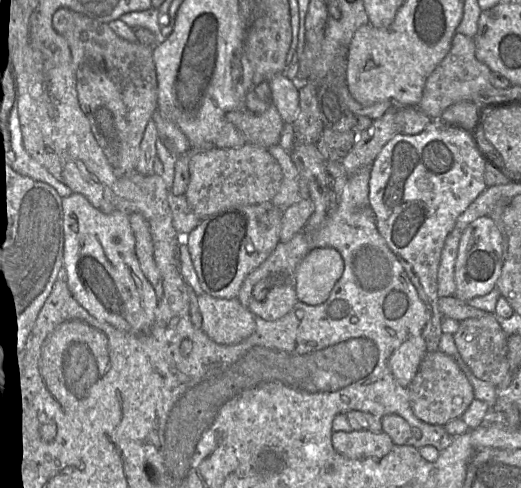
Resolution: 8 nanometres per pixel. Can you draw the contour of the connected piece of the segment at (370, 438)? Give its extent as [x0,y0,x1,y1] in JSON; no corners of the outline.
[331,430,394,459]

